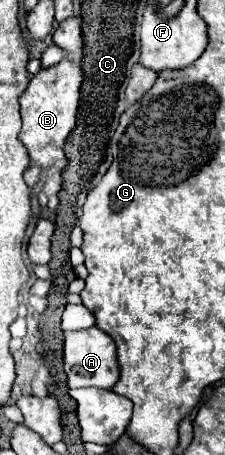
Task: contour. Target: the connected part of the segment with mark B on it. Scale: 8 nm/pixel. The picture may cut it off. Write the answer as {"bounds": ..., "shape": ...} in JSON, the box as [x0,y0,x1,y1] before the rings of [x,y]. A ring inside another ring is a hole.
{"bounds":[18,58,82,170],"shape":[[[64,58],[56,66],[40,70],[36,76],[32,76],[26,92],[20,96],[22,130],[18,138],[28,148],[32,166],[40,166],[44,170],[50,168],[56,160],[64,160],[64,142],[76,124],[82,80],[82,68]]]}

